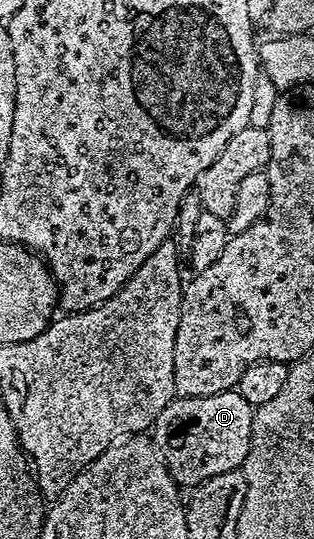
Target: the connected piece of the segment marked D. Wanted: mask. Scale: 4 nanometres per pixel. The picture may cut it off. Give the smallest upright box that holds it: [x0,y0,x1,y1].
[151,391,255,487]

